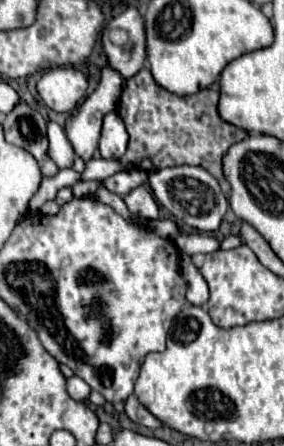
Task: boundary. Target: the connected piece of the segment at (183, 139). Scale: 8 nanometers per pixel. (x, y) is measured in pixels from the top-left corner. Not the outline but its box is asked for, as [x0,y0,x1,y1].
[82,67,246,181]

